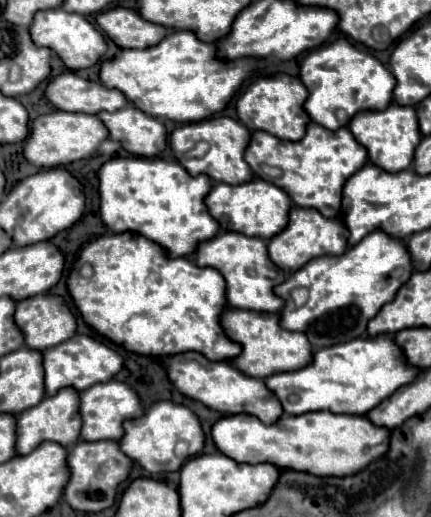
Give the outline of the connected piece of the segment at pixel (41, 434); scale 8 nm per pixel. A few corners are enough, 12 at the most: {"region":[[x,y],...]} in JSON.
{"region":[[63,387],[17,417],[17,453],[75,445],[79,391]]}

